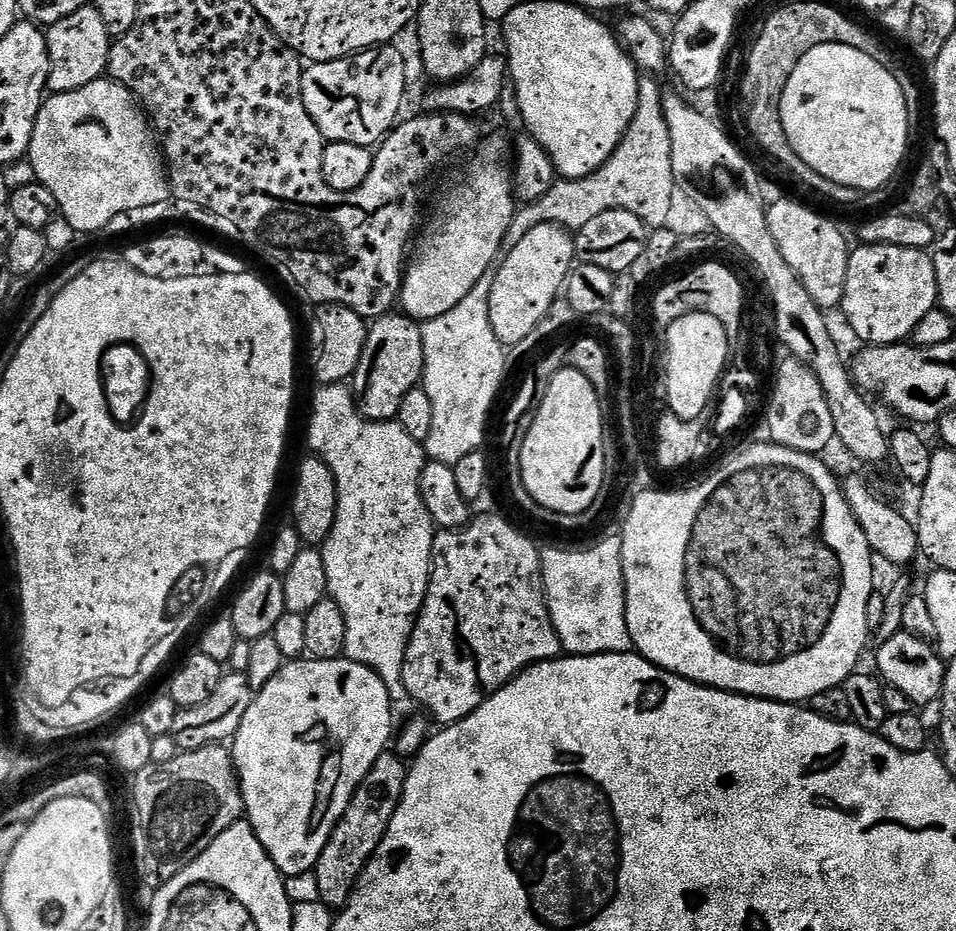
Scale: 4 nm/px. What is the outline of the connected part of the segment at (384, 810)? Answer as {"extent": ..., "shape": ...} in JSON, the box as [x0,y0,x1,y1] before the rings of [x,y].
{"extent":[314,751,409,910],"shape":[[[384,751],[378,758],[378,762],[374,762],[374,766],[370,766],[370,774],[366,774],[366,778],[362,778],[354,798],[350,798],[350,806],[346,806],[346,814],[342,814],[338,826],[334,826],[334,834],[330,834],[330,842],[326,842],[326,850],[322,850],[314,869],[314,875],[320,887],[320,902],[328,905],[332,910],[343,909],[344,905],[348,903],[352,891],[359,885],[360,875],[366,871],[369,864],[373,863],[376,851],[382,847],[384,835],[390,831],[392,819],[400,805],[408,770],[409,765],[397,756],[395,751]]]}

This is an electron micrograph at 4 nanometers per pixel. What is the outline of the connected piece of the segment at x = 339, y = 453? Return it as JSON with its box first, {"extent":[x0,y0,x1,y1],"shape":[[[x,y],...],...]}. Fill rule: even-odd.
{"extent":[308,384,434,705],"shape":[[[325,384],[315,390],[312,417],[308,420],[308,444],[312,447],[309,449],[330,466],[338,490],[334,526],[322,551],[328,596],[338,602],[342,614],[346,614],[344,656],[374,670],[374,674],[382,678],[393,705],[407,705],[408,691],[402,682],[404,655],[432,576],[434,525],[420,493],[420,475],[426,463],[424,446],[397,422],[368,420],[357,410],[352,393],[344,384]]]}

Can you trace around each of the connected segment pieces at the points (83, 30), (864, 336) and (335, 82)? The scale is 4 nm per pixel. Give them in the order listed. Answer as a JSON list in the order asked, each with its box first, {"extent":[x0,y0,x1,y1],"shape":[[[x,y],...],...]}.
[{"extent":[46,8,113,93],"shape":[[[79,8],[74,10],[74,14],[66,14],[66,18],[47,25],[46,35],[50,54],[49,93],[82,90],[82,86],[90,86],[90,82],[101,79],[107,73],[113,37],[108,35],[102,14],[98,14],[96,8]]]},{"extent":[842,243,940,346],"shape":[[[861,243],[860,248],[853,247],[848,257],[848,269],[846,270],[846,290],[844,291],[844,303],[842,305],[842,313],[848,319],[848,324],[852,327],[852,332],[861,341],[864,346],[879,346],[882,344],[898,344],[907,341],[912,335],[914,326],[918,326],[918,322],[922,322],[922,318],[926,318],[926,314],[930,314],[930,310],[937,307],[940,291],[938,290],[938,282],[934,274],[934,262],[931,255],[922,248],[907,248],[906,246],[890,246],[889,244],[865,244]]]},{"extent":[302,43,408,148],"shape":[[[395,43],[382,44],[379,48],[355,52],[353,56],[312,62],[305,67],[302,102],[306,102],[306,110],[310,118],[314,118],[325,141],[354,142],[354,146],[372,148],[379,145],[396,127],[401,119],[400,107],[404,104],[404,91],[408,88],[408,60],[396,47]]]}]

